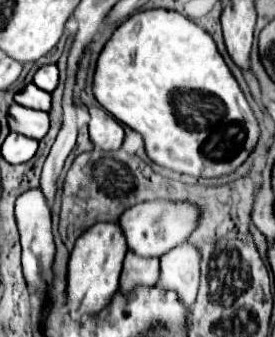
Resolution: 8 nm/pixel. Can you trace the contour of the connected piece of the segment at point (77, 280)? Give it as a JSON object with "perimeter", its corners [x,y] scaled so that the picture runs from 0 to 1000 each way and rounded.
{"perimeter":[[[345,662],[324,685],[287,697],[251,763],[244,852],[251,852],[251,923],[280,935],[360,929],[404,893],[418,858],[433,858],[440,780],[462,751],[462,715],[433,662]]]}

